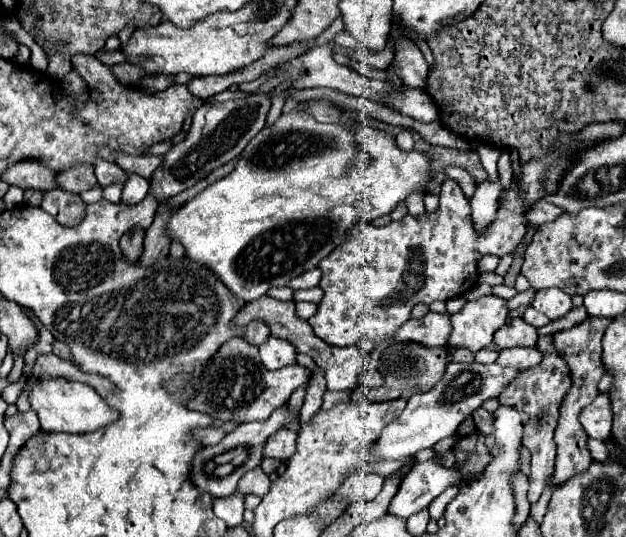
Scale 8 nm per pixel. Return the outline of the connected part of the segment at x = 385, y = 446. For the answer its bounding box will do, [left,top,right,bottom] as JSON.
[373,361,517,459]

